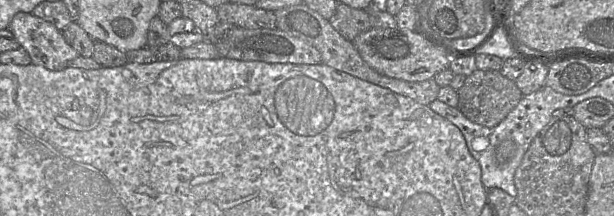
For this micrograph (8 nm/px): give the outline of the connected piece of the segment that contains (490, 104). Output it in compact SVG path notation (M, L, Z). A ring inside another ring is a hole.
M479 69L466 76L457 94L457 108L462 114L470 121L487 128L495 127L503 121L523 96L515 81L507 78L500 71Z

